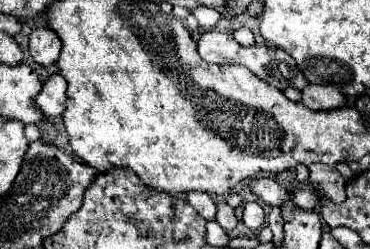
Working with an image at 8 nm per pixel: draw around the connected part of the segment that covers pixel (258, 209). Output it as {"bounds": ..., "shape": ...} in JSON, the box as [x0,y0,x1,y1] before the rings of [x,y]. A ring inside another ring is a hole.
{"bounds":[243,203,265,231],"shape":[[[245,203],[245,211],[243,211],[243,223],[253,229],[259,231],[265,225],[265,211],[259,203]]]}

